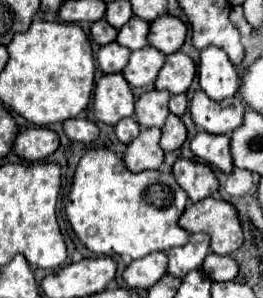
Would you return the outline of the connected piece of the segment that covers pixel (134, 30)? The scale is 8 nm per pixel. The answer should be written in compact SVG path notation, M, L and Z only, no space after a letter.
M134 16L132 20L128 20L128 24L124 24L118 30L116 42L126 46L128 50L142 50L148 46L148 32L150 32L150 24L142 18Z

